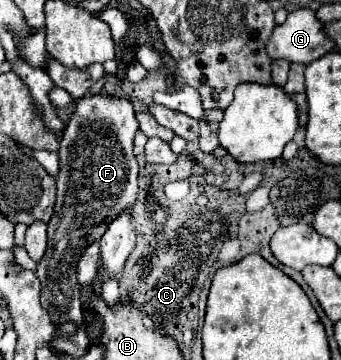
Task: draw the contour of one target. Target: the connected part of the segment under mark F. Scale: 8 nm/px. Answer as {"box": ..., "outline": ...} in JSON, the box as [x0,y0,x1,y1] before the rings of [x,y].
{"box":[38,95,138,325],"outline":[[[84,95],[76,99],[74,111],[66,123],[62,141],[60,141],[60,173],[56,177],[58,195],[54,205],[54,215],[48,223],[48,249],[42,261],[38,263],[38,279],[42,283],[42,307],[50,311],[54,323],[62,325],[66,321],[82,321],[82,301],[80,301],[80,287],[76,281],[76,265],[80,261],[82,251],[100,241],[106,233],[110,221],[122,213],[122,209],[132,209],[138,193],[138,163],[134,157],[134,135],[138,131],[136,111],[130,99],[122,95]]]}

